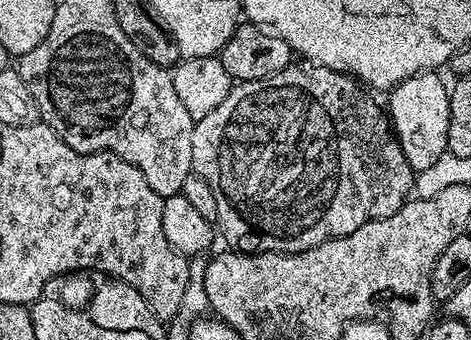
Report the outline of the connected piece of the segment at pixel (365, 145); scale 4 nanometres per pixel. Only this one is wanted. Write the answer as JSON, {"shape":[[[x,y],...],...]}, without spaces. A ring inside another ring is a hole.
{"shape":[[[291,63],[283,71],[271,75],[267,79],[242,81],[234,84],[233,90],[211,111],[211,115],[203,115],[193,126],[191,135],[191,159],[193,173],[207,179],[211,191],[215,191],[215,207],[217,208],[216,224],[219,233],[225,236],[226,246],[235,247],[238,253],[298,253],[324,241],[336,237],[346,237],[355,231],[355,227],[363,227],[363,223],[383,219],[387,215],[395,215],[399,207],[410,200],[414,188],[414,172],[403,155],[403,147],[397,142],[397,134],[391,128],[388,112],[381,109],[368,97],[370,94],[348,73],[336,73],[333,69],[306,67],[301,63]]]}

